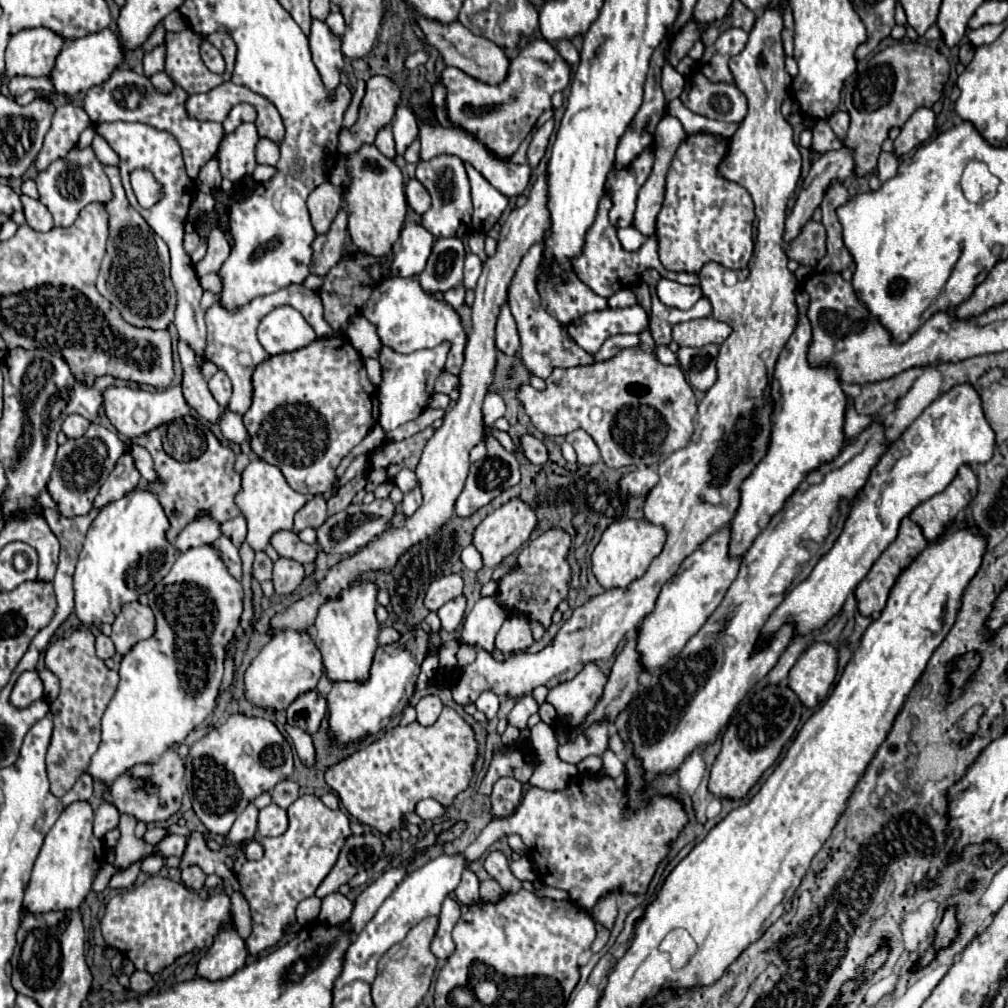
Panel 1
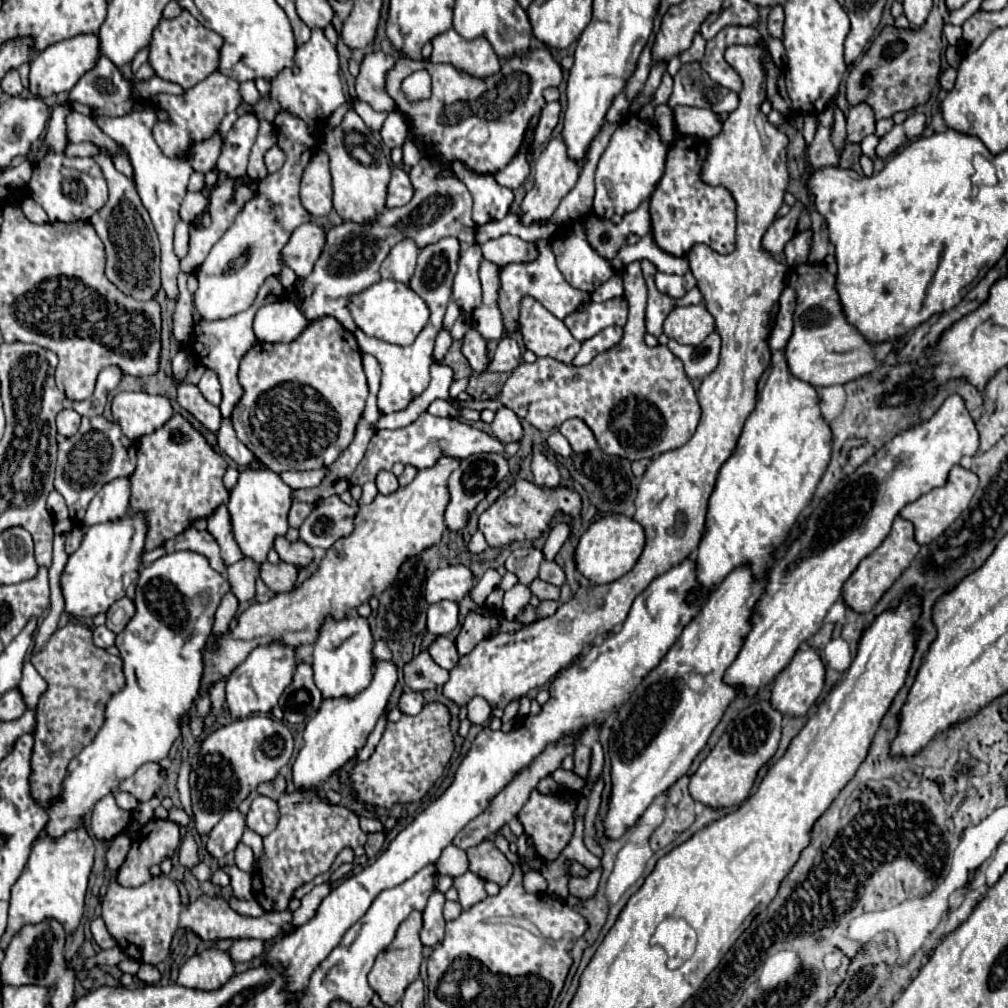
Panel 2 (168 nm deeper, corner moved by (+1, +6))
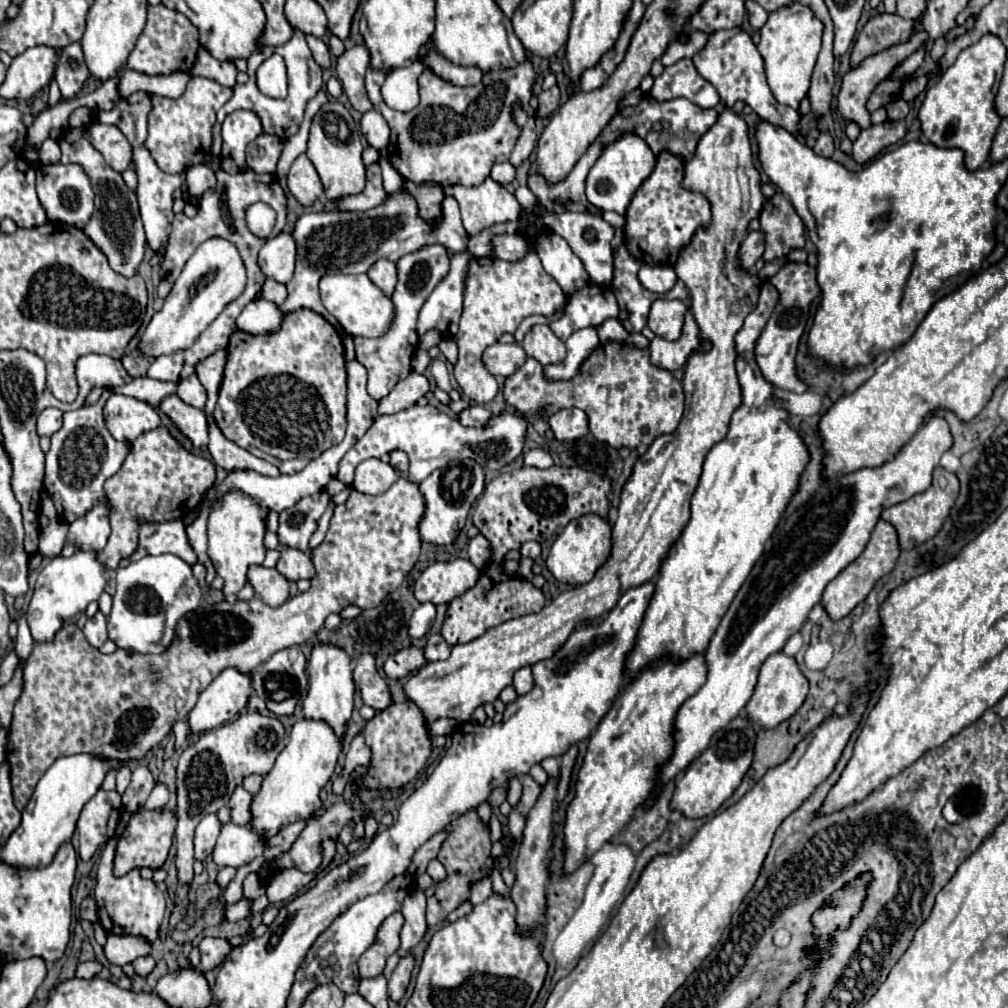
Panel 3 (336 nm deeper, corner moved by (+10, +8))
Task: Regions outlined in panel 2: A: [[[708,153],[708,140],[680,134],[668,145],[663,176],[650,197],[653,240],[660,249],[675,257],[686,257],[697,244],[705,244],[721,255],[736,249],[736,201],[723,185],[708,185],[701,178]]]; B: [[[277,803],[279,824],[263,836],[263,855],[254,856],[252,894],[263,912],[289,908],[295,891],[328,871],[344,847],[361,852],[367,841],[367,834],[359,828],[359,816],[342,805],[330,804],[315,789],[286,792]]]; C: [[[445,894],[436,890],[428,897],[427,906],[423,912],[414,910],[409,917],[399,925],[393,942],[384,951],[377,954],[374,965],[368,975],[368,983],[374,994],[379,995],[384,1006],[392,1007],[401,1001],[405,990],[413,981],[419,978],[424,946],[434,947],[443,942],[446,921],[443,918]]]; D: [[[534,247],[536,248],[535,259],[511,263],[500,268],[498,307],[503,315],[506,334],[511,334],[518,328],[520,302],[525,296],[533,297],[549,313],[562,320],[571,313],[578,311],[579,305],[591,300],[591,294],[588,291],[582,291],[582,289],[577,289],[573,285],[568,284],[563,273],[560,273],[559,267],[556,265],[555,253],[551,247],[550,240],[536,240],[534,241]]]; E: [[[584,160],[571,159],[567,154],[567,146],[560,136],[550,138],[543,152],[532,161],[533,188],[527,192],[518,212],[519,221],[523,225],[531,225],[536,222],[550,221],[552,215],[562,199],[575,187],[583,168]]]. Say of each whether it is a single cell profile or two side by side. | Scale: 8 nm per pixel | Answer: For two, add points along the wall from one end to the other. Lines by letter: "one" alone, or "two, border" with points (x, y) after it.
A: one
B: one
C: two, border (422, 912), (422, 927), (419, 933), (419, 940), (423, 946)
D: one
E: one

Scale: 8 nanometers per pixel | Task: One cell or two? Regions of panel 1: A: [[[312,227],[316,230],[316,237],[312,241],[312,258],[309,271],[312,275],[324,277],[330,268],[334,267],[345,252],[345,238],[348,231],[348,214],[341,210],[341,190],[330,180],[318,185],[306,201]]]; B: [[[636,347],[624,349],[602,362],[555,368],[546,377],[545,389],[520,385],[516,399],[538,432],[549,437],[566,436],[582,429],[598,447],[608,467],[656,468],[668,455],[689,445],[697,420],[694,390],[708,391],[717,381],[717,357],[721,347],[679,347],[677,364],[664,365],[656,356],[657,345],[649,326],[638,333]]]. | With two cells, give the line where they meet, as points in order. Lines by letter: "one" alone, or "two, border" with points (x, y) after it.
A: two, border (340, 209), (328, 228), (316, 234)
B: two, border (678, 363), (684, 377), (693, 388)

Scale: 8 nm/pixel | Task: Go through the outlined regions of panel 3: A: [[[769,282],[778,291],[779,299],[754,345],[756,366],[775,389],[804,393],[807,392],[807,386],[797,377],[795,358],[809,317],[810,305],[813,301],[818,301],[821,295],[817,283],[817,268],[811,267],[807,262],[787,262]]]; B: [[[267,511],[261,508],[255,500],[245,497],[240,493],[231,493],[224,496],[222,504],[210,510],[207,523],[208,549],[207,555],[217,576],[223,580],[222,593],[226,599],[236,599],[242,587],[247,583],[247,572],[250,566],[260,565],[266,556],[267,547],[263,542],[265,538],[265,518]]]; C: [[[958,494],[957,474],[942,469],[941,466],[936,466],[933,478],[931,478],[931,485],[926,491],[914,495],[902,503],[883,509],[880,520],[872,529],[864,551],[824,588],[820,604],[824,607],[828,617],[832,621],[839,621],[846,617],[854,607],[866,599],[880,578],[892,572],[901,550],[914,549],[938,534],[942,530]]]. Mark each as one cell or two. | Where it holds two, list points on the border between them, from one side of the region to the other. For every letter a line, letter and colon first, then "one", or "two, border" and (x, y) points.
A: one
B: one
C: two, border (880, 519), (886, 520), (896, 531), (897, 545), (900, 550)

